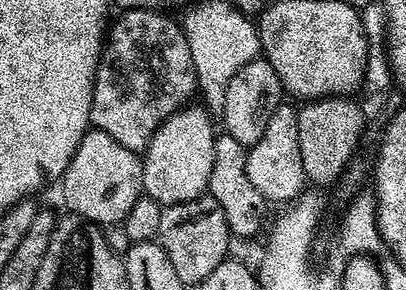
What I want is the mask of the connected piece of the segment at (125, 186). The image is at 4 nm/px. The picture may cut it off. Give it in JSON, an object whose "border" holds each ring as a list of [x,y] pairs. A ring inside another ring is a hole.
{"border":[[[89,129],[65,169],[62,182],[64,203],[68,206],[65,208],[71,214],[80,215],[91,223],[120,225],[144,190],[144,164],[137,152],[118,145],[110,133]]]}

